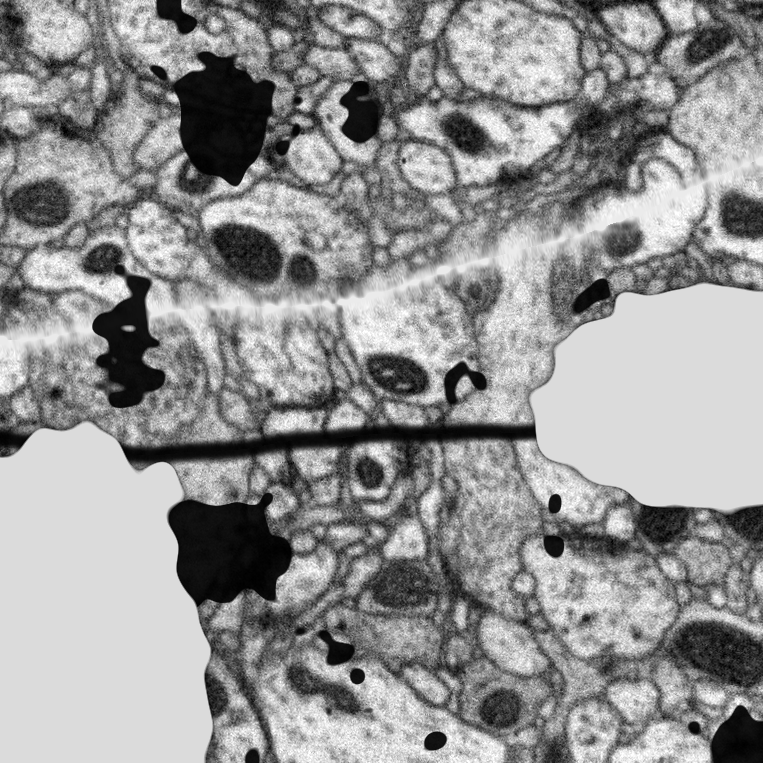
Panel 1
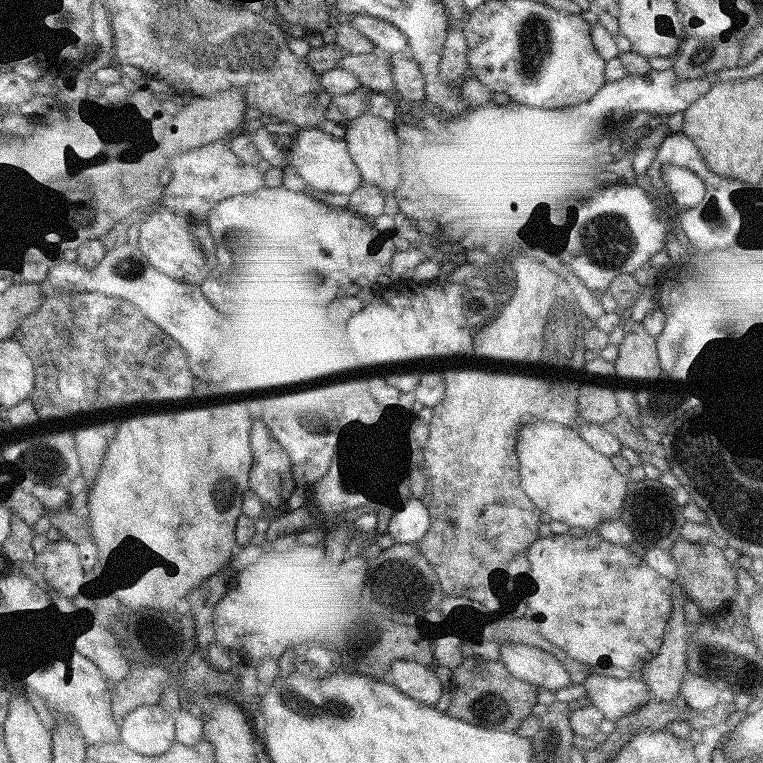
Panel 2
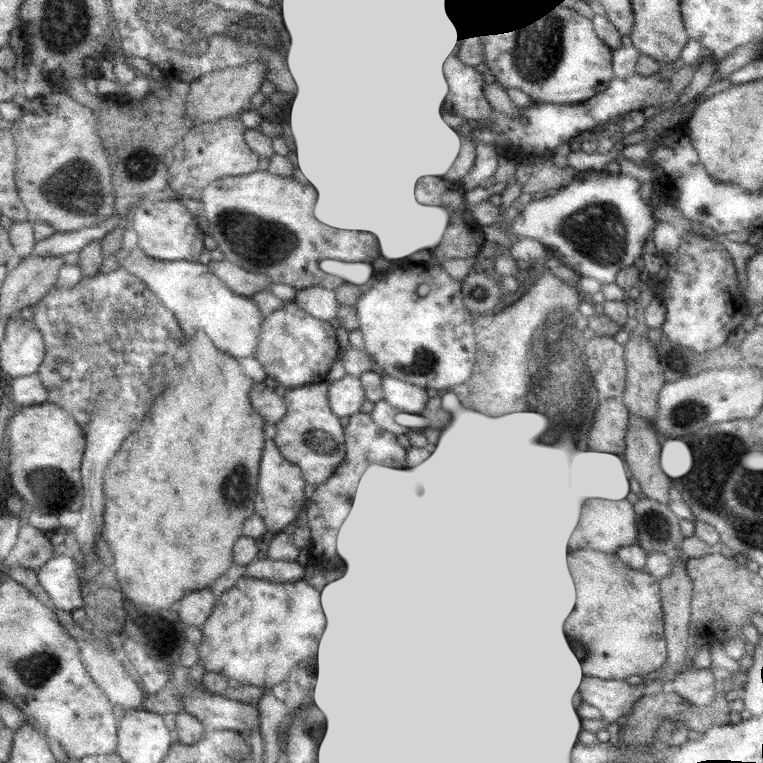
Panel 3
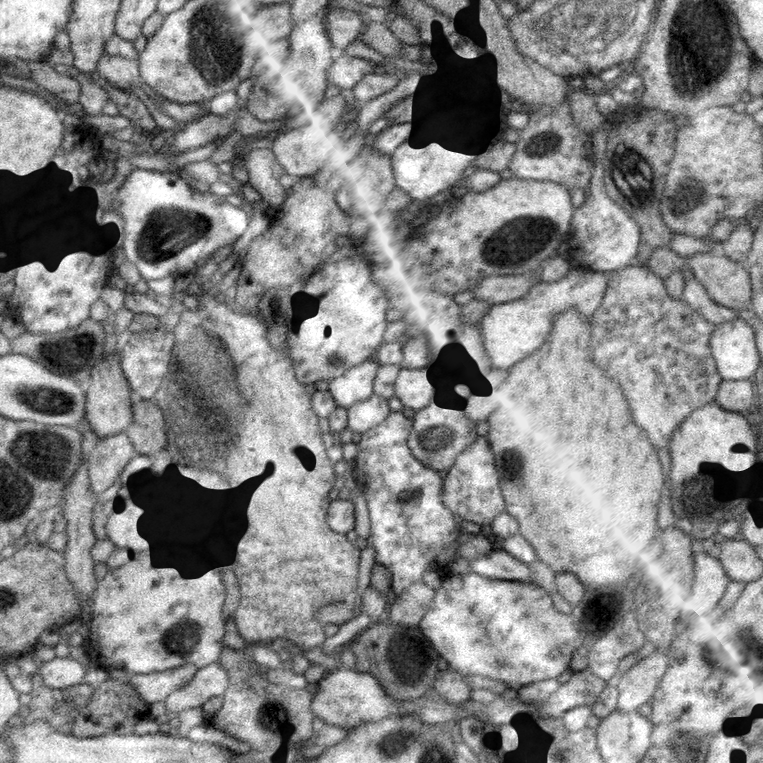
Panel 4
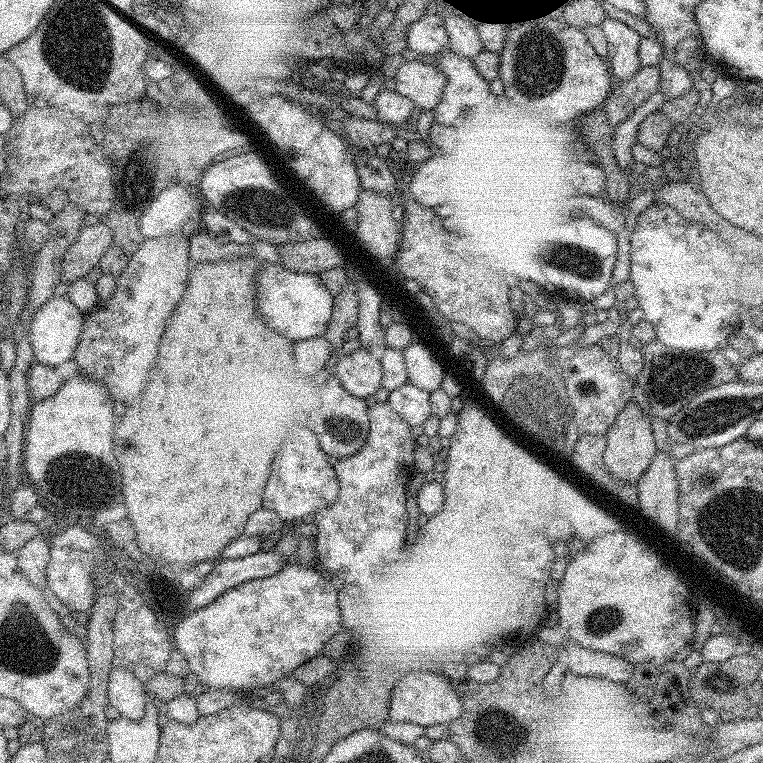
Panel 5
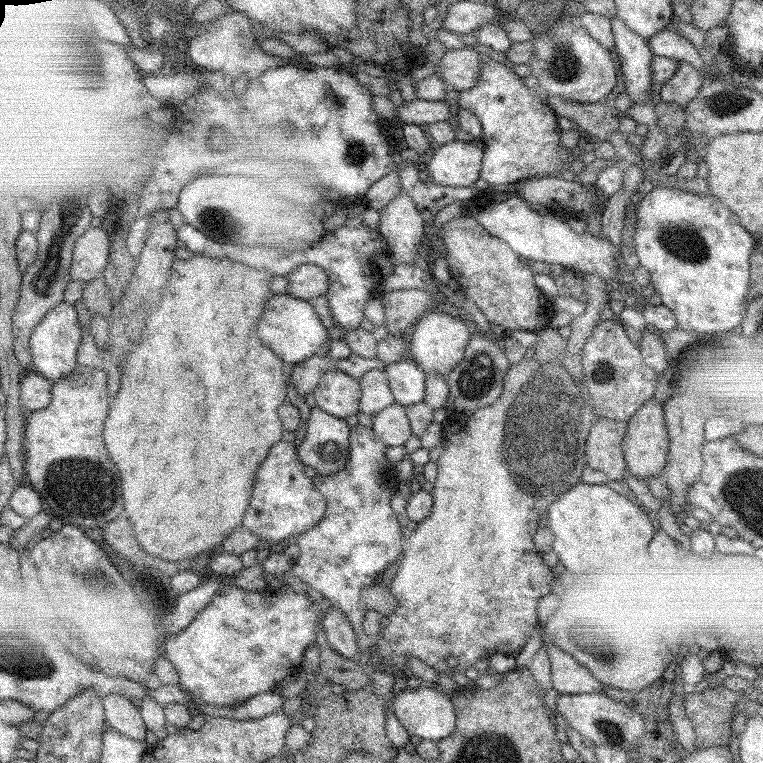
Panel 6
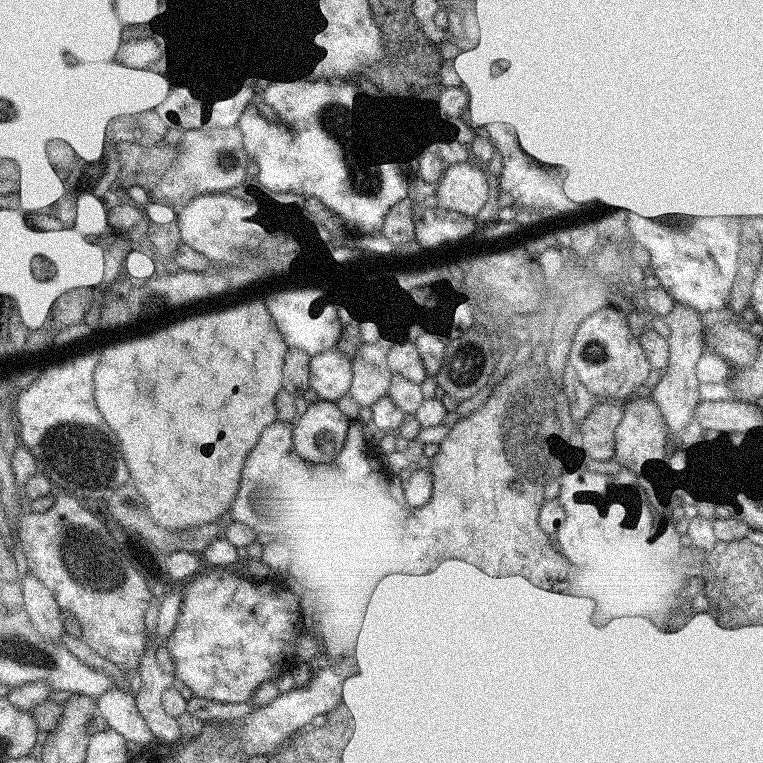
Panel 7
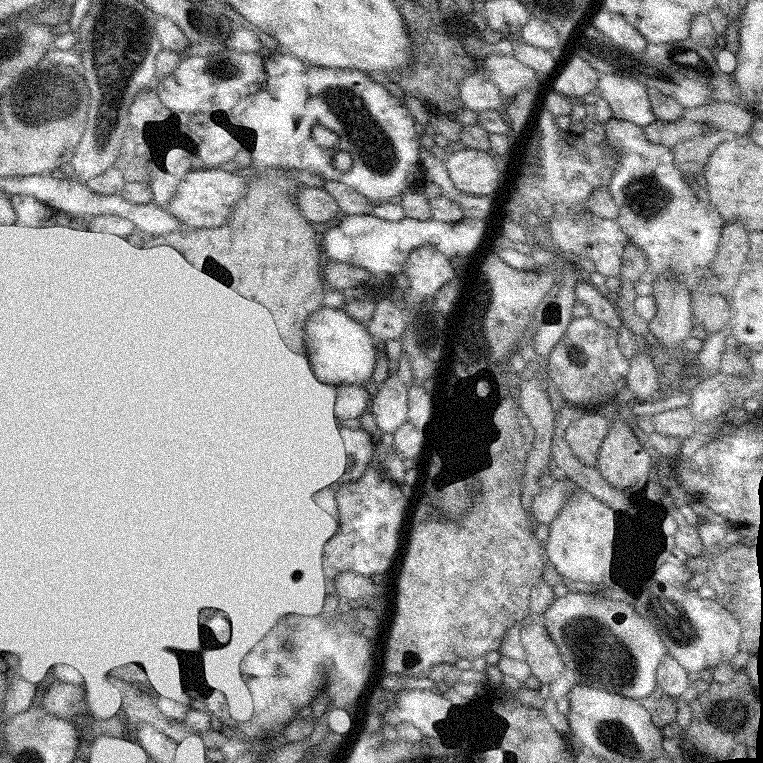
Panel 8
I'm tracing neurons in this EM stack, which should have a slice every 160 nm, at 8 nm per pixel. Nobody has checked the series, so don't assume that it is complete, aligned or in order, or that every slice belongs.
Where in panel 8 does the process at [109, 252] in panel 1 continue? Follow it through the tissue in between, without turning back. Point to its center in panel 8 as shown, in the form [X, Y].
[342, 351]

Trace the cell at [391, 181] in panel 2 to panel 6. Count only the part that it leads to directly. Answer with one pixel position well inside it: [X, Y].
[401, 223]

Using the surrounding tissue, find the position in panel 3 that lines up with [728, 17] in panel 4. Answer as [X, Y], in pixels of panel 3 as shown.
[39, 11]

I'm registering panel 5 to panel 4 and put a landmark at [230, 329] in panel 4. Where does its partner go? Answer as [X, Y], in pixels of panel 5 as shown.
[510, 353]

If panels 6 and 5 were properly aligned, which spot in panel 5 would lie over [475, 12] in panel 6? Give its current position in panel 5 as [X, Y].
[460, 27]

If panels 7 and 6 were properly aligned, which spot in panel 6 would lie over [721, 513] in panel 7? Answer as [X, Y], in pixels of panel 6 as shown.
[726, 529]

